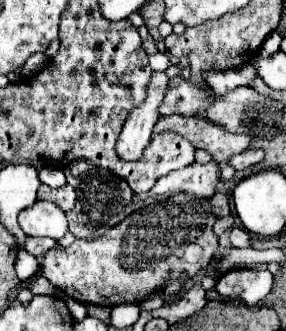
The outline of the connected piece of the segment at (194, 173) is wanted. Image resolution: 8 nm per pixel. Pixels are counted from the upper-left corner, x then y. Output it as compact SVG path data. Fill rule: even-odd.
M216 161L210 163L192 163L192 167L184 167L180 171L172 171L161 177L148 191L148 195L134 195L134 202L140 202L147 197L178 193L196 195L198 199L212 199L218 191L220 181L220 165Z

